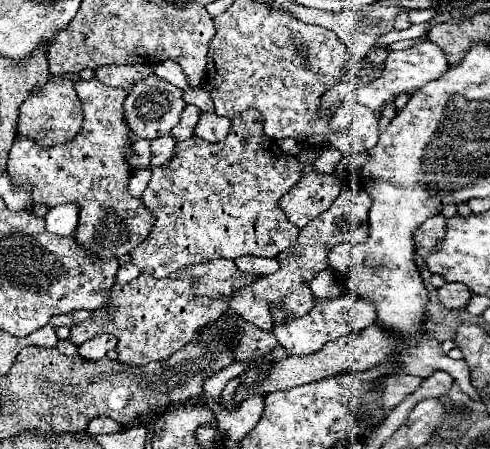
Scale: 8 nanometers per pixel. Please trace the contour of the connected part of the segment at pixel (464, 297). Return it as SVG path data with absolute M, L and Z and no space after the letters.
M444 284L438 288L438 298L446 308L466 308L472 296L464 284Z

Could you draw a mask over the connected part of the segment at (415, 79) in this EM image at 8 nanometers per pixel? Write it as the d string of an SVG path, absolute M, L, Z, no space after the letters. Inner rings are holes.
M430 40L418 42L416 46L412 46L408 50L402 50L402 52L388 50L388 56L384 60L382 76L372 80L372 82L368 82L368 84L364 84L364 86L360 86L356 90L356 98L358 98L358 102L362 106L366 106L370 110L376 110L376 112L382 112L384 104L388 100L394 100L402 92L414 92L414 90L422 88L430 80L440 78L446 70L448 70L448 60L446 60L444 52L438 48L438 44L432 44Z

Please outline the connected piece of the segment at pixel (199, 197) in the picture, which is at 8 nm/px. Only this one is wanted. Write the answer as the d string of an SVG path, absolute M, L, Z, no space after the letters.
M250 108L232 118L230 132L224 140L210 144L196 136L178 142L174 156L158 168L152 168L150 182L144 190L144 204L156 216L156 224L150 236L132 252L132 264L142 272L156 278L166 278L172 272L210 262L216 258L238 258L238 256L266 256L274 258L278 252L296 244L298 228L292 226L280 208L280 198L300 180L300 162L296 156L284 154L274 140L262 134L262 116L258 110Z

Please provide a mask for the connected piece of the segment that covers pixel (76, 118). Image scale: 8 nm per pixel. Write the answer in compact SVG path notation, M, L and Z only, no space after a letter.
M50 76L48 82L42 88L34 88L30 96L24 100L24 104L20 106L16 128L18 128L18 134L28 136L36 144L40 144L40 148L50 148L56 144L70 142L78 134L82 120L84 120L84 114L82 114L80 98L74 90L74 80Z

